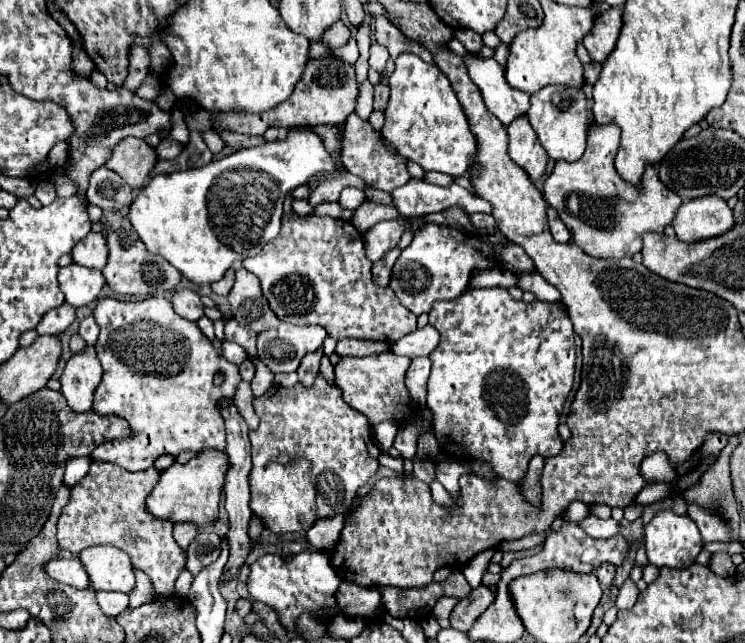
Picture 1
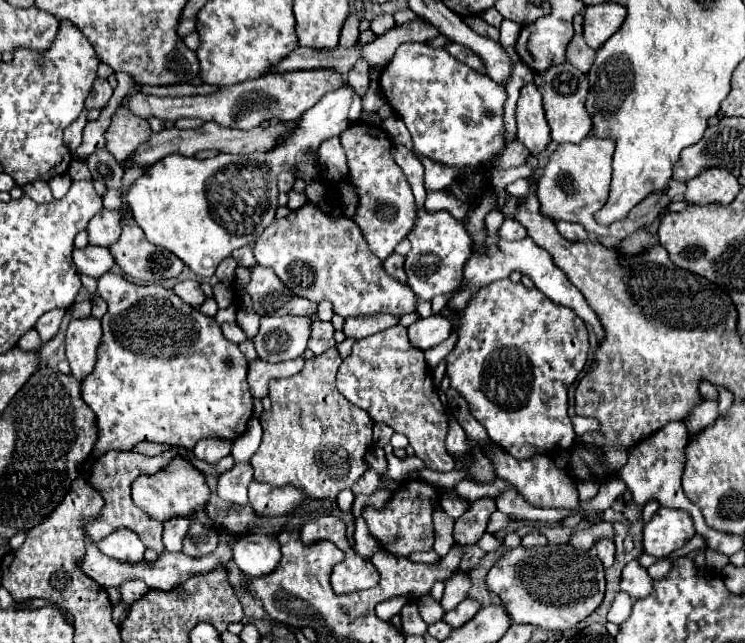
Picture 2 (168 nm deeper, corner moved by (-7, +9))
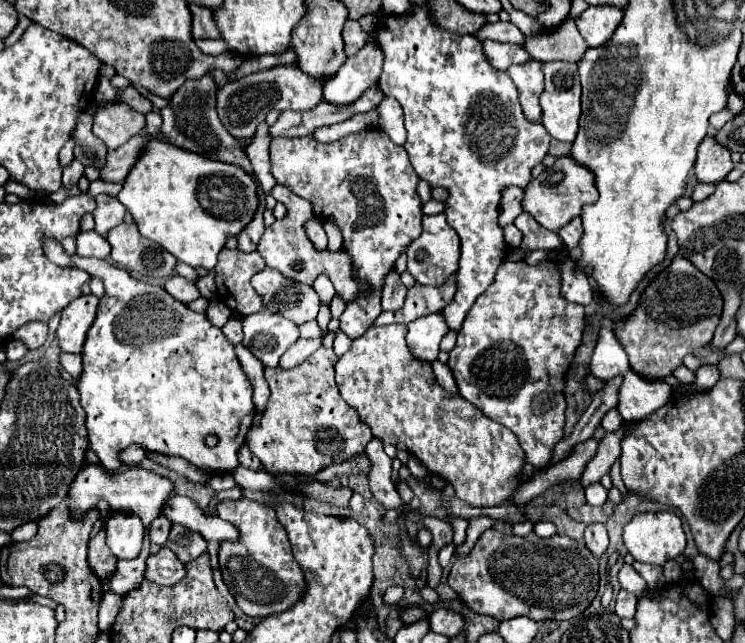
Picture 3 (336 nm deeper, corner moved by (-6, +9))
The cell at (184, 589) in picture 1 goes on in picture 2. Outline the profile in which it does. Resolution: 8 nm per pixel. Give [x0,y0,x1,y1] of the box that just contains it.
[164,518,190,552]

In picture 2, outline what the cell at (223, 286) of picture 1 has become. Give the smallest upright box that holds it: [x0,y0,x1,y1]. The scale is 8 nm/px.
[232,246,256,268]

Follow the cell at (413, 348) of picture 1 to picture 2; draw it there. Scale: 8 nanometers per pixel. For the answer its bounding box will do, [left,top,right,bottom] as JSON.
[408,316,452,350]

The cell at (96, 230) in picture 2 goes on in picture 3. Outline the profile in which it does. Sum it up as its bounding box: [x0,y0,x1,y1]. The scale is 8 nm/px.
[95,194,125,236]

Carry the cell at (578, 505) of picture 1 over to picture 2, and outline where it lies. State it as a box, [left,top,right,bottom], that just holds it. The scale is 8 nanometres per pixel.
[578,482,598,502]

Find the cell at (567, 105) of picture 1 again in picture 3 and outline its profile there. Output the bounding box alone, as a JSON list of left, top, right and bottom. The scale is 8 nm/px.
[541,62,581,142]

